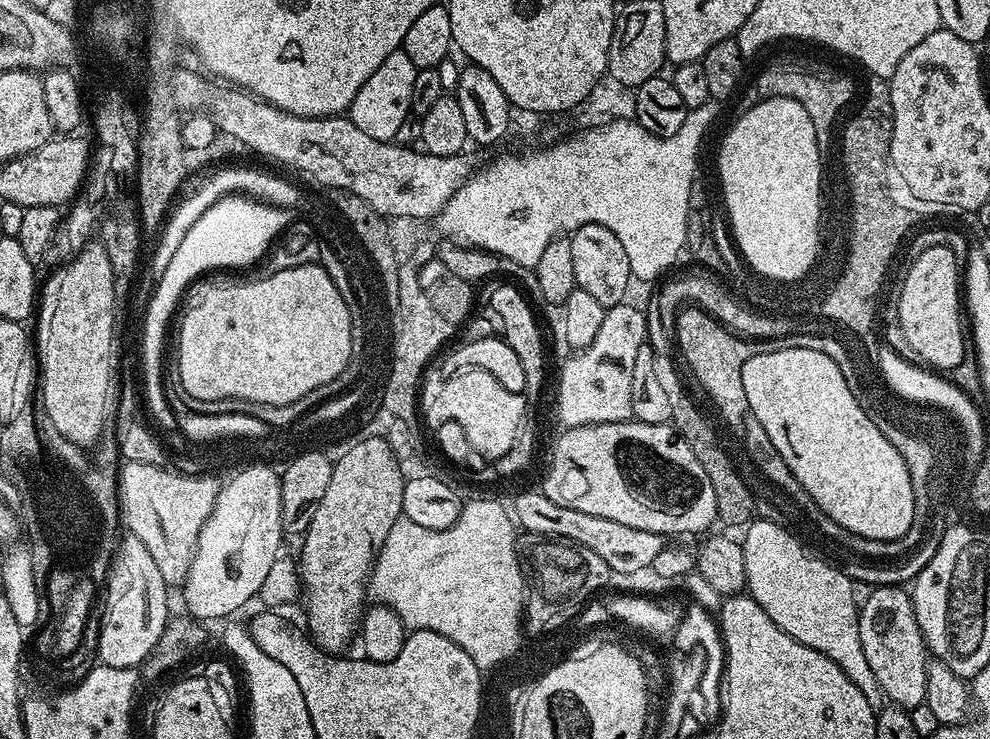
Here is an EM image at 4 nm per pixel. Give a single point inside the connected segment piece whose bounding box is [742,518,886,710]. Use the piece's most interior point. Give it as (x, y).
(811, 600)

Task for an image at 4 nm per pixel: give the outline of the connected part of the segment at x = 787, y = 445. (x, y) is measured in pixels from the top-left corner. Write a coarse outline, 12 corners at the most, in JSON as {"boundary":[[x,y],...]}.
{"boundary":[[803,346],[742,366],[756,423],[838,526],[914,521],[902,454],[834,361]]}

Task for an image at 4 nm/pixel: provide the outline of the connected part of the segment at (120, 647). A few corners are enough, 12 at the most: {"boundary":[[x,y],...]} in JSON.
{"boundary":[[119,541],[99,663],[139,669],[170,619],[170,585]]}

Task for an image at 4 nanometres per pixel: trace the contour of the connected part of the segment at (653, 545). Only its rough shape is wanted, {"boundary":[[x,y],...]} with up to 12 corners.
{"boundary":[[518,493],[510,508],[525,533],[569,540],[612,574],[651,569],[659,532]]}

